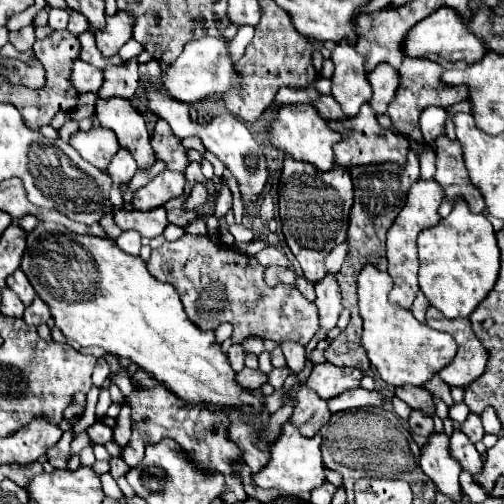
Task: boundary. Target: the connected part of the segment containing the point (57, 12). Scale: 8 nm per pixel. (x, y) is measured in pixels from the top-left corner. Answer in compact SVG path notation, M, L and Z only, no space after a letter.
M50 9L50 19L48 19L48 27L50 29L66 29L68 21L70 19L70 13L72 9Z

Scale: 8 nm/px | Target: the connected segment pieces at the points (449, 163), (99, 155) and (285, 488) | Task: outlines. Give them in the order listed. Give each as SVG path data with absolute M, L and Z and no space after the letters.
M446 135L438 137L436 141L436 175L434 179L444 187L446 197L462 195L466 203L470 205L472 213L484 213L486 205L482 201L482 193L474 189L474 183L470 181L462 157L462 147L458 141L448 139Z
M92 127L90 131L78 131L70 135L68 143L74 149L78 149L80 155L98 169L108 169L112 157L116 155L120 147L114 133L110 133L110 129L104 129L104 127Z
M286 423L282 427L282 433L278 435L278 441L270 443L270 461L260 469L260 473L252 475L254 483L262 489L276 489L282 493L296 495L300 499L308 499L310 491L324 483L324 471L322 471L322 455L320 455L320 443L322 437L314 435L312 439L306 439L298 433L298 429L292 423Z

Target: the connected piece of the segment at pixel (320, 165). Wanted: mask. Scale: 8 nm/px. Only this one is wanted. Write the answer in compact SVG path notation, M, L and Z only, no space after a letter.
M282 105L278 109L278 117L270 123L270 143L292 155L298 161L312 163L318 171L334 169L334 151L332 147L340 141L340 133L332 131L328 123L320 117L316 107L312 105Z

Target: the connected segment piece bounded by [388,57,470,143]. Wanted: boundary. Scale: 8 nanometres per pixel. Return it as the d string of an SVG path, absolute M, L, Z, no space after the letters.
M408 57L402 67L398 69L400 73L400 87L396 91L394 101L388 105L388 115L392 119L392 129L416 143L422 143L422 133L418 127L418 117L420 113L430 107L430 105L438 105L438 107L450 107L462 99L466 99L470 93L466 93L466 87L452 87L446 85L442 81L442 67L434 61L426 61L426 59L418 59L418 57Z

